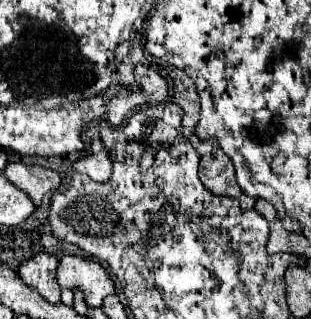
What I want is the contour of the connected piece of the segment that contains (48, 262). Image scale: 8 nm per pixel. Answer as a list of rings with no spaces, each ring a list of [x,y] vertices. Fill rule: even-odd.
[[[36,253],[34,257],[20,263],[18,273],[22,281],[44,295],[46,301],[58,303],[60,301],[60,285],[56,283],[56,267],[58,259],[52,253]]]

